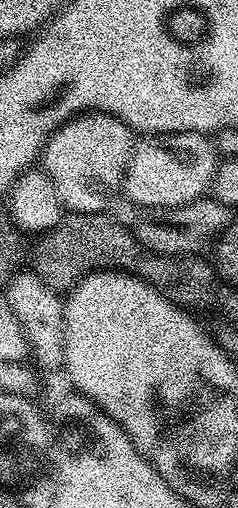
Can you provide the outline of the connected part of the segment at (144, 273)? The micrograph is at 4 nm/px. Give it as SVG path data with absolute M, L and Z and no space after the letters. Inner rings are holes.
M71 212L62 215L60 222L51 232L40 237L32 267L38 276L54 290L72 290L84 276L102 270L127 272L139 280L146 280L153 288L167 290L175 304L189 310L198 310L217 296L217 284L213 281L215 268L205 258L192 256L161 256L144 248L132 231L125 228L105 212Z

